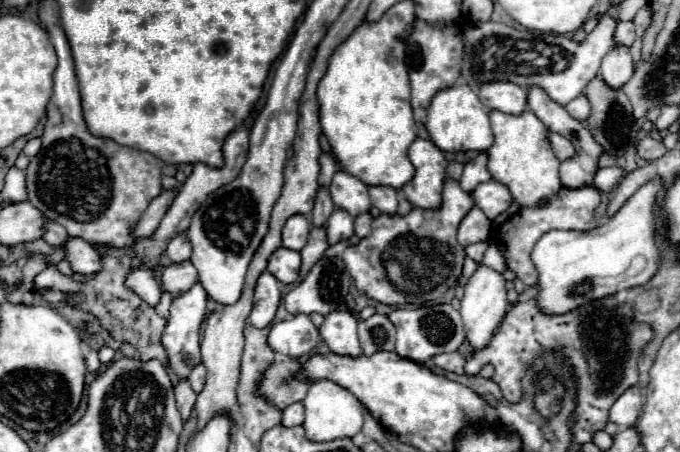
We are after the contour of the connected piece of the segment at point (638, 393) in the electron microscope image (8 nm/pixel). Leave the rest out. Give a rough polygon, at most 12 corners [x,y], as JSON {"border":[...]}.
{"border":[[638,386],[628,388],[612,406],[610,422],[630,428],[644,408]]}

